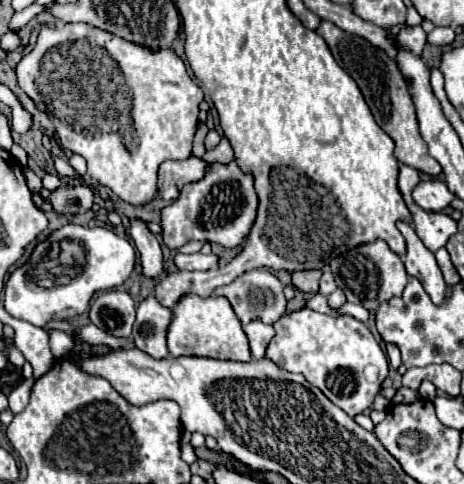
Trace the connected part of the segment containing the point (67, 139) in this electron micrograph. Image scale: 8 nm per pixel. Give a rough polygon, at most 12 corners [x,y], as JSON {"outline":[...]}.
{"outline":[[42,27],[16,65],[60,145],[132,205],[190,157],[204,91],[170,47]]}

